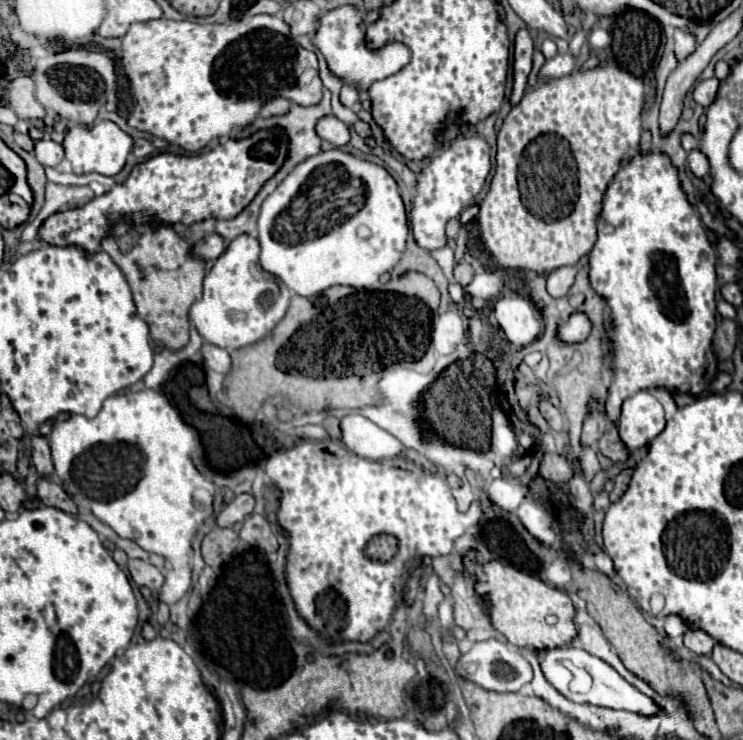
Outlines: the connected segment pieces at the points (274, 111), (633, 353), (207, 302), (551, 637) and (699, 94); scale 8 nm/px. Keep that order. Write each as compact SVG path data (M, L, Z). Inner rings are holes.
M275 98L275 100L267 102L267 104L261 108L261 116L263 116L263 118L281 116L281 114L289 112L289 106L291 106L291 102L289 102L289 100L285 100L285 98Z
M639 152L635 154L633 160L629 160L619 174L615 174L611 186L605 192L605 200L603 200L603 212L601 218L597 222L597 232L599 238L591 250L591 286L607 300L609 308L607 308L607 320L609 320L609 338L611 338L611 354L613 354L613 382L609 388L609 398L605 402L605 414L609 418L609 422L613 422L617 426L617 420L621 416L621 404L625 398L633 396L639 390L653 390L653 388L665 388L665 390L675 390L675 392L683 392L683 394L701 394L705 392L711 382L717 376L717 358L713 354L711 348L711 340L713 340L713 332L715 332L715 290L717 290L717 276L715 276L715 248L711 246L709 238L707 238L707 230L701 224L699 216L695 214L693 206L689 204L685 192L679 186L679 178L677 178L677 170L671 164L671 160L665 154L647 154L641 156Z
M245 234L227 244L227 250L215 260L213 268L205 274L203 296L189 310L189 320L195 324L203 340L217 348L237 350L251 346L277 326L289 306L289 290L273 274L265 272L259 264L259 240ZM231 312L239 312L239 318L231 318Z
M467 550L463 554L463 570L473 578L475 594L489 606L491 626L513 646L525 646L533 652L541 652L545 648L559 648L575 638L575 608L563 590L547 586L534 574L496 558L487 564L479 564L475 550Z
M709 78L709 80L703 80L701 84L695 86L693 90L693 100L701 106L709 106L713 100L715 100L715 94L719 90L719 80L717 78Z

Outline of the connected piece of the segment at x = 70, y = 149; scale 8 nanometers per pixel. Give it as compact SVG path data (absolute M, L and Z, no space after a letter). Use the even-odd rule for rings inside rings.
M99 120L91 126L77 124L65 134L65 140L63 140L65 158L71 162L71 168L77 174L85 174L85 172L99 172L105 176L119 174L121 168L125 166L131 146L133 146L131 136L127 136L117 124L113 124L109 120Z

